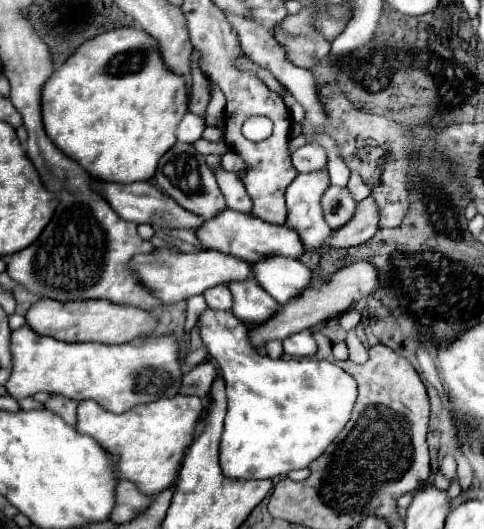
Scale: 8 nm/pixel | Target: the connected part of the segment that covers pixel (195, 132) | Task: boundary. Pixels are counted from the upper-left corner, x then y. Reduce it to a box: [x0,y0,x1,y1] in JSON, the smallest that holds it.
[177,112,205,142]

